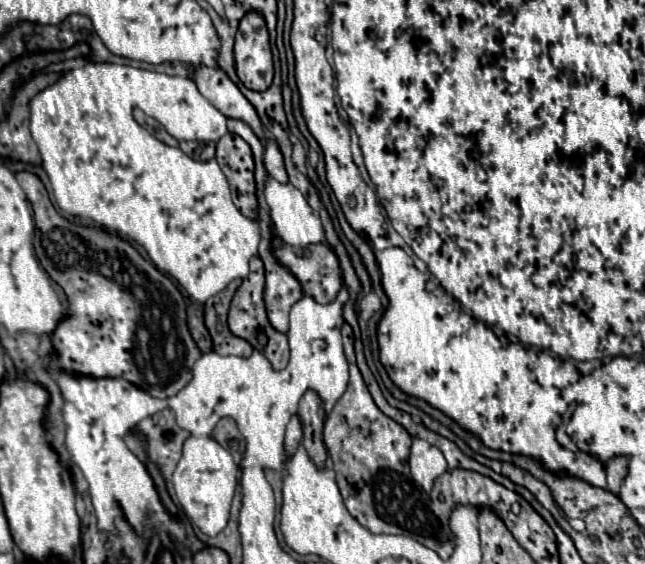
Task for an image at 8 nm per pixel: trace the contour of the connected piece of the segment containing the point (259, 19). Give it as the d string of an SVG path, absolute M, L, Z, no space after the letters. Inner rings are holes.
M248 12L238 26L236 42L236 72L240 82L250 90L266 90L272 84L272 52L268 42L268 28L260 12Z

